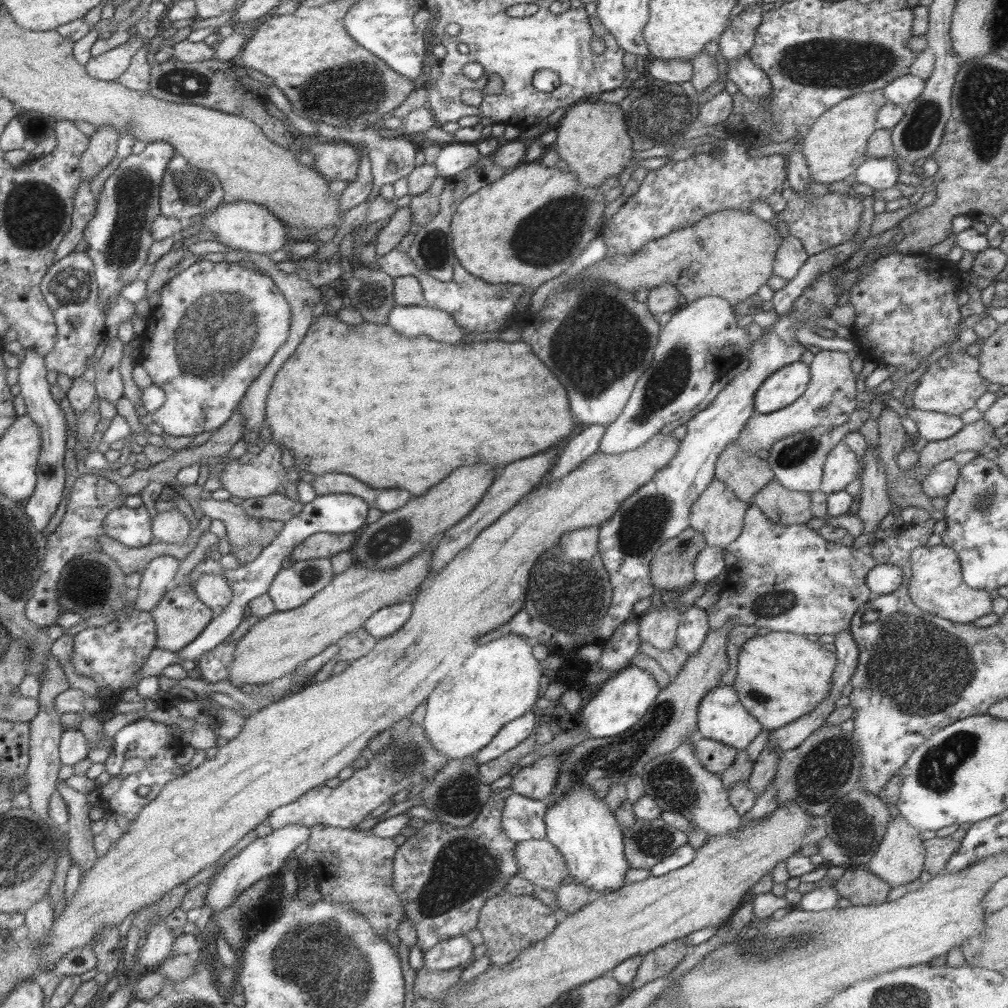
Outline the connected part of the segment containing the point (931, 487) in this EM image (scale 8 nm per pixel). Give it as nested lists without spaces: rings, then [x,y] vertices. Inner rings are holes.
[[[953,459],[942,460],[921,479],[921,490],[929,497],[946,497],[955,488],[959,469]]]

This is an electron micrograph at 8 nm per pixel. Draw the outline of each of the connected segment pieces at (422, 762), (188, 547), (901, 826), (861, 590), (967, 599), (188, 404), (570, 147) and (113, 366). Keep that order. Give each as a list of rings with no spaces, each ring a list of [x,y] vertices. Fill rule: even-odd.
[[[409,718],[394,722],[390,734],[389,746],[381,752],[375,752],[364,768],[355,769],[349,778],[340,780],[335,788],[329,789],[324,784],[310,788],[290,804],[275,808],[264,823],[269,824],[272,830],[281,829],[289,824],[309,828],[319,824],[345,829],[354,828],[387,798],[397,794],[399,790],[411,790],[425,778],[433,776],[447,761],[441,752],[437,752],[431,746],[423,728],[411,724]]]
[[[203,515],[199,519],[199,524],[195,529],[190,530],[190,535],[181,544],[155,542],[155,544],[147,544],[147,546],[129,548],[109,536],[99,535],[97,541],[103,544],[103,551],[107,553],[120,566],[120,569],[126,574],[142,573],[150,560],[157,556],[174,556],[180,561],[193,550],[197,538],[203,530],[209,528],[210,518]]]
[[[895,816],[887,824],[887,830],[885,830],[881,842],[877,845],[877,850],[868,860],[867,869],[890,884],[890,888],[917,879],[921,870],[924,870],[925,856],[925,847],[922,845],[920,833],[920,830],[909,826],[901,816]]]
[[[750,505],[744,514],[740,535],[726,544],[726,550],[733,554],[736,562],[726,569],[721,577],[722,593],[720,599],[706,609],[708,627],[718,629],[725,621],[734,620],[737,625],[755,625],[773,632],[792,632],[804,634],[830,634],[835,637],[848,628],[853,613],[866,600],[875,598],[869,592],[864,578],[876,565],[874,558],[863,549],[843,546],[837,540],[824,540],[815,530],[804,523],[781,526],[767,520],[762,512]]]
[[[941,544],[912,548],[909,562],[911,576],[907,592],[912,603],[923,612],[929,612],[959,624],[971,623],[975,618],[991,614],[993,595],[987,591],[969,588],[963,582],[960,560],[952,548]]]
[[[196,261],[187,269],[183,270],[183,272],[178,273],[177,276],[168,280],[158,293],[159,304],[151,308],[149,316],[146,318],[145,330],[138,338],[139,346],[136,349],[135,356],[138,358],[138,364],[144,368],[152,383],[156,384],[165,393],[166,399],[155,412],[147,413],[145,417],[139,418],[139,422],[144,427],[152,422],[156,422],[161,426],[163,433],[171,437],[188,440],[196,434],[201,434],[201,432],[217,430],[224,422],[229,420],[234,408],[238,406],[239,401],[243,398],[247,387],[259,376],[259,373],[271,360],[275,351],[287,341],[287,337],[289,337],[289,325],[291,325],[291,307],[285,296],[283,296],[283,293],[275,286],[275,283],[269,276],[226,261]]]
[[[584,99],[565,109],[556,126],[556,152],[582,185],[603,188],[603,181],[619,176],[634,154],[624,112],[618,103]]]
[[[115,337],[105,345],[104,351],[94,364],[95,379],[93,381],[96,396],[111,403],[117,401],[123,394],[123,382],[119,375],[119,360],[123,344]]]

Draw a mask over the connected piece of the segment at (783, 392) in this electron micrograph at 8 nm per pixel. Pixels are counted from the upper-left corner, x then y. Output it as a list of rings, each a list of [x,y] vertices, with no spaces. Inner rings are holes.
[[[791,362],[765,378],[753,397],[754,413],[769,414],[789,406],[807,388],[810,379],[807,364]]]

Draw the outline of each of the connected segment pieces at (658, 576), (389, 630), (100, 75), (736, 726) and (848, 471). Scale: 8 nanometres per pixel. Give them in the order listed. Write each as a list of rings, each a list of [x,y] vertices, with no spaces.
[[[691,527],[661,544],[650,560],[654,588],[679,592],[689,588],[695,582],[694,560],[705,547],[704,536]]]
[[[396,602],[389,606],[381,607],[367,620],[364,620],[362,628],[374,639],[385,638],[397,632],[405,624],[412,611],[412,603]]]
[[[139,33],[129,35],[127,42],[91,57],[84,66],[87,76],[99,80],[118,80],[131,57],[143,46],[143,37]]]
[[[719,685],[709,690],[697,708],[698,737],[715,740],[737,750],[745,749],[751,740],[761,732],[761,725],[750,716],[737,701],[737,694],[730,686]]]
[[[842,440],[839,441],[824,460],[820,491],[826,495],[843,491],[857,477],[859,467],[857,455]]]

